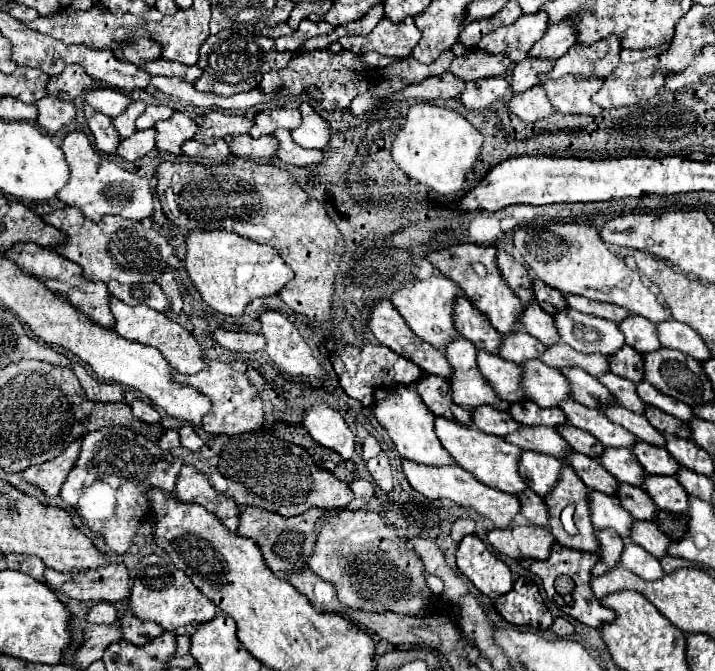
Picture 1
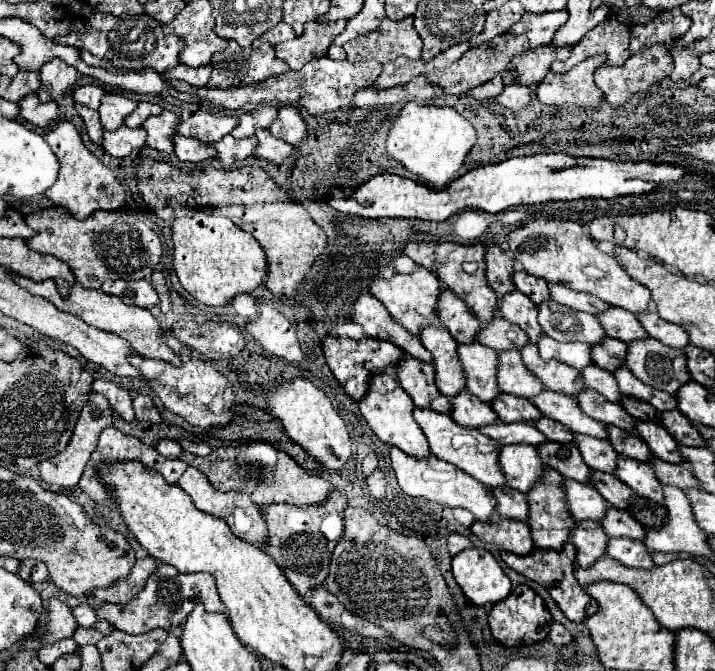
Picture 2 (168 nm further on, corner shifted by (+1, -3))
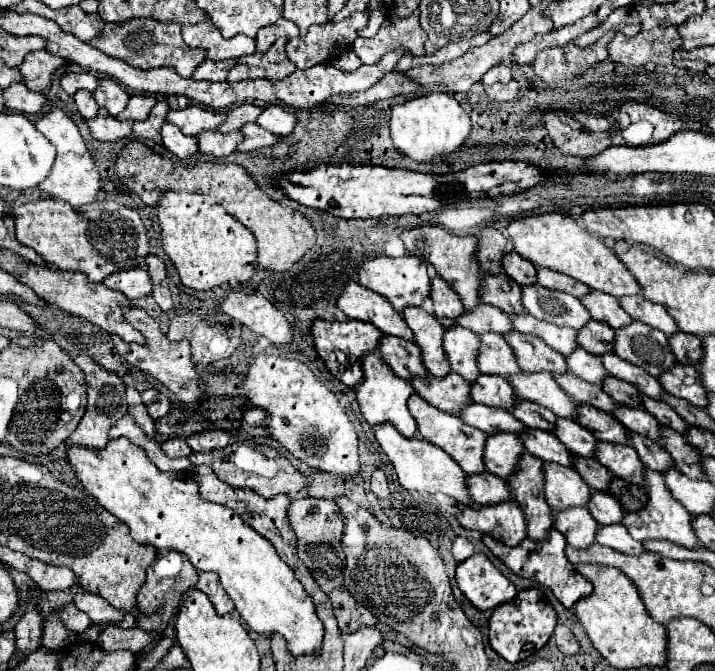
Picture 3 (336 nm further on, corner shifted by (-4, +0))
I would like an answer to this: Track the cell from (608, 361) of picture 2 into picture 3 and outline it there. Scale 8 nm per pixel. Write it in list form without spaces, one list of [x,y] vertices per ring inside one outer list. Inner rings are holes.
[[[588,321],[576,335],[576,343],[592,355],[602,355],[612,351],[614,329],[600,321]]]

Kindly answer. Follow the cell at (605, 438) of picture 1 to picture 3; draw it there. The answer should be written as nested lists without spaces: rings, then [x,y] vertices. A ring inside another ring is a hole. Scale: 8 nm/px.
[[[518,373],[506,379],[520,399],[540,403],[558,417],[576,417],[576,403],[572,403],[572,399],[560,391],[560,385],[550,373]]]

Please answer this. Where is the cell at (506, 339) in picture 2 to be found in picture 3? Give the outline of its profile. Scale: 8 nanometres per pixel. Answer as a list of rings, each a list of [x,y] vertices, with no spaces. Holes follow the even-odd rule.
[[[478,303],[474,309],[464,311],[456,319],[456,323],[474,331],[476,335],[482,335],[484,331],[492,331],[500,335],[504,335],[508,329],[512,331],[512,321],[508,319],[508,315],[498,307],[492,307],[486,303]]]

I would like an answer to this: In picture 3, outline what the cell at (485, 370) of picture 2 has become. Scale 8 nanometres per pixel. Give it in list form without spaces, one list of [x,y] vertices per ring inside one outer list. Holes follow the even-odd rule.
[[[452,325],[444,331],[444,351],[448,357],[448,365],[454,373],[458,373],[460,377],[468,379],[472,383],[472,379],[476,379],[476,375],[480,373],[476,367],[476,347],[480,347],[480,337],[460,325]]]

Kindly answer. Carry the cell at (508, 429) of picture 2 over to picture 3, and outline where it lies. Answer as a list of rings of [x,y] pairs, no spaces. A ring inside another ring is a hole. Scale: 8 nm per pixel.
[[[470,403],[466,405],[458,417],[472,427],[478,427],[484,433],[496,433],[496,431],[508,431],[508,433],[520,433],[524,425],[506,409],[496,409],[496,407],[484,407]]]

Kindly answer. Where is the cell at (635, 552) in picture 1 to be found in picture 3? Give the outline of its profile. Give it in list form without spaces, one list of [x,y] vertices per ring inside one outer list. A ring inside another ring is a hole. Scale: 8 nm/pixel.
[[[622,523],[602,525],[596,531],[596,543],[610,547],[614,551],[620,551],[620,553],[628,553],[628,555],[640,555],[644,551],[642,543],[634,541]]]

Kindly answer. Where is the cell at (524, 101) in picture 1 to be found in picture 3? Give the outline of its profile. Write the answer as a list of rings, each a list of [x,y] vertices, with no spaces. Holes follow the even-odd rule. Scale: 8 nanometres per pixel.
[[[512,79],[510,83],[496,83],[492,87],[486,87],[484,91],[494,101],[510,101],[510,99],[514,99],[518,95],[518,89],[520,89],[518,83]]]

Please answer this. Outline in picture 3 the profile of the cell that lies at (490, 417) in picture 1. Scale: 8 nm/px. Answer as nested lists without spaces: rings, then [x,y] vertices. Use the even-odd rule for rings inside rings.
[[[452,371],[442,379],[434,375],[428,375],[428,379],[412,377],[412,387],[422,399],[446,413],[458,415],[464,405],[472,403],[472,399],[468,399],[468,381],[460,379],[460,375],[454,375]]]

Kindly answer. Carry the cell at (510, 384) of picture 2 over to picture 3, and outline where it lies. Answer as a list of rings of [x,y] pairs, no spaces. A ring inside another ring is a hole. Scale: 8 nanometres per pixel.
[[[496,333],[480,335],[480,349],[478,349],[476,363],[478,363],[480,373],[486,373],[486,375],[508,377],[508,375],[520,373],[518,363],[512,355],[512,349]]]

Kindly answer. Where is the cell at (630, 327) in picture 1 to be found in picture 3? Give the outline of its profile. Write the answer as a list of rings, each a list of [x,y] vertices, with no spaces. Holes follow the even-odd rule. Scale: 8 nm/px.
[[[590,291],[588,295],[584,295],[580,299],[580,303],[588,309],[588,313],[594,321],[602,321],[602,323],[610,325],[612,329],[620,329],[620,327],[632,323],[632,317],[620,307],[616,297],[612,297],[608,293]]]

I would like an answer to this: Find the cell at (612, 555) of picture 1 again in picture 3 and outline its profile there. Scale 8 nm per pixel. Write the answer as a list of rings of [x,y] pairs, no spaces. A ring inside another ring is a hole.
[[[570,507],[554,513],[554,527],[566,537],[568,545],[586,549],[594,543],[598,523],[596,519],[592,519],[586,507]]]

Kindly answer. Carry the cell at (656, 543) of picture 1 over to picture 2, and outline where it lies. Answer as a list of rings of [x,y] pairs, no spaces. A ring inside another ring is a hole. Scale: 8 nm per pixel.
[[[615,508],[609,510],[609,514],[603,518],[601,524],[609,538],[631,538],[643,542],[647,534],[647,530],[629,512],[619,512]]]

